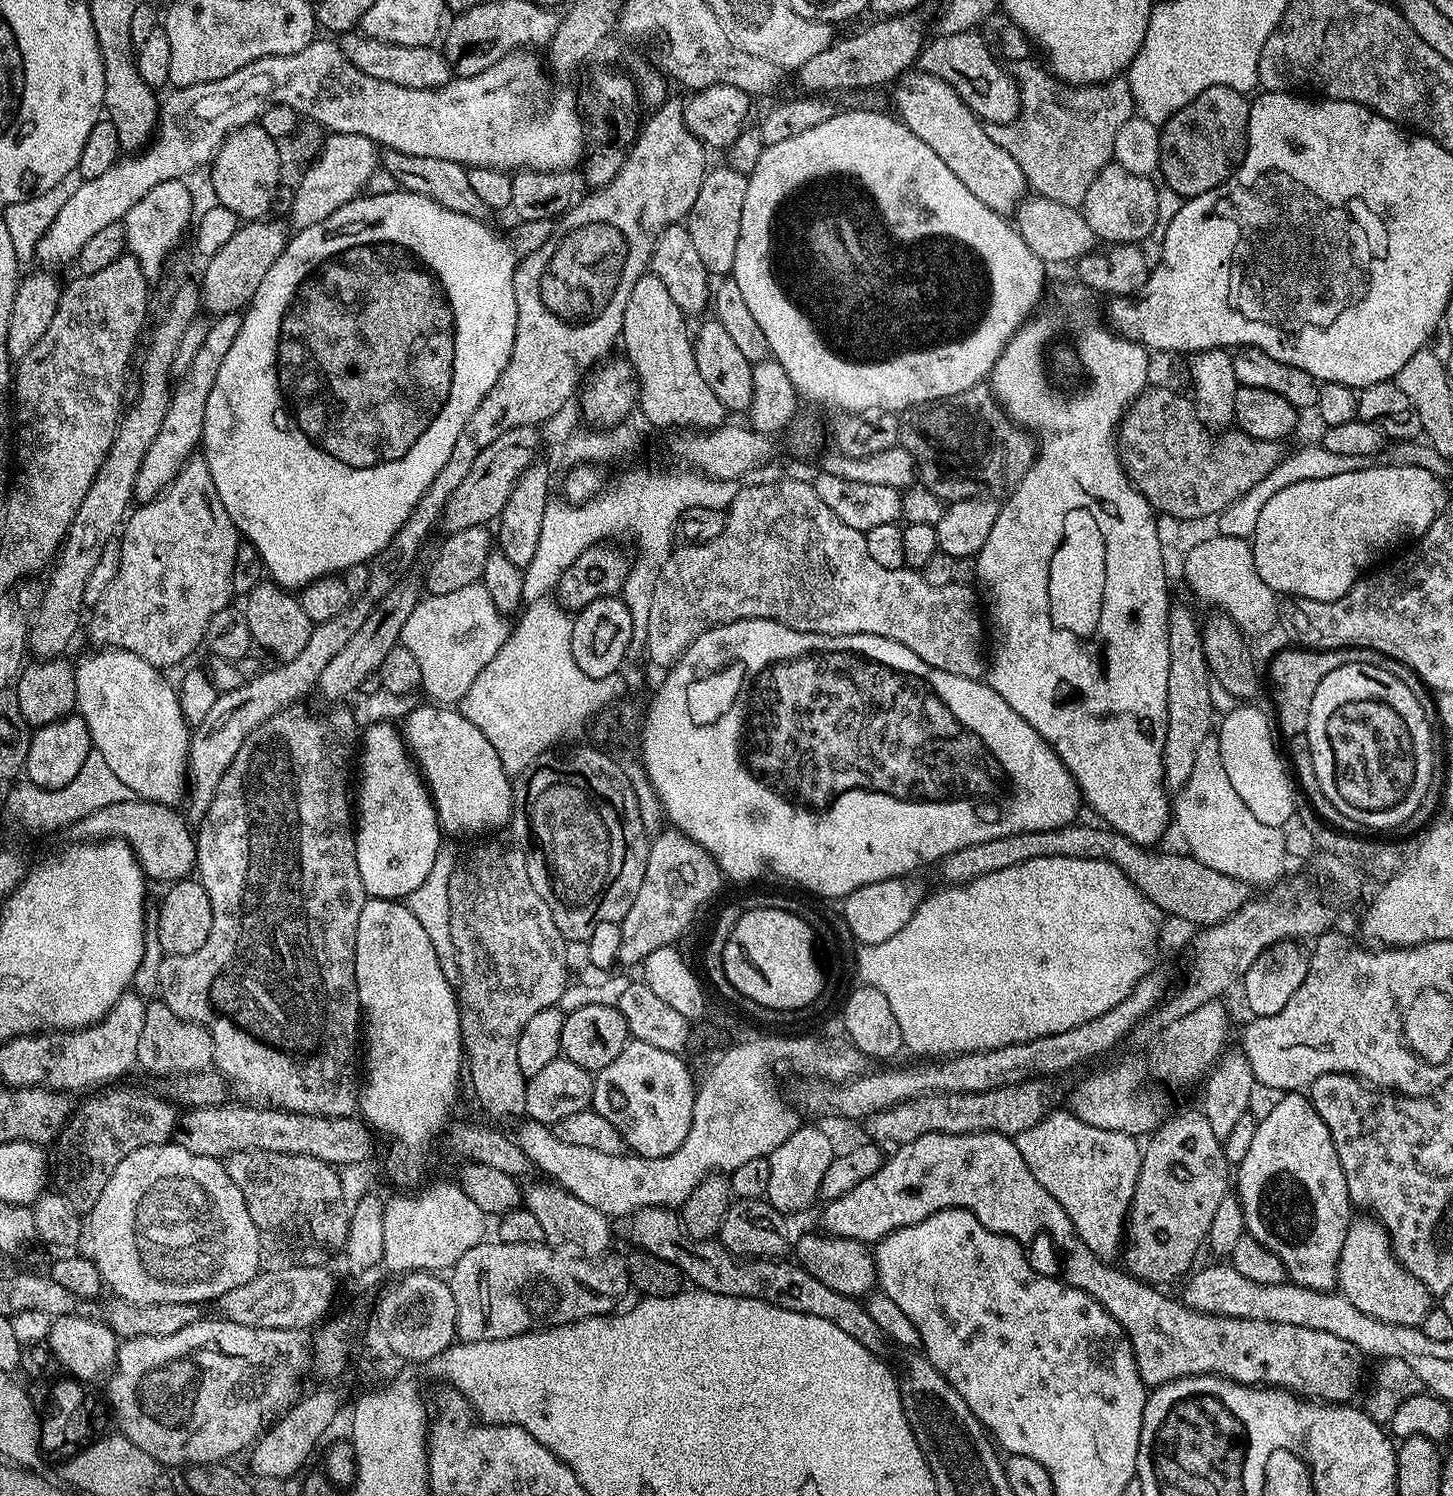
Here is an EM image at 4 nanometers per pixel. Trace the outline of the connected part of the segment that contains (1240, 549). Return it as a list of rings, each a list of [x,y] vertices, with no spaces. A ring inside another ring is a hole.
[[[1218,536],[1207,539],[1206,542],[1199,543],[1194,550],[1187,554],[1185,560],[1185,574],[1183,583],[1188,583],[1188,588],[1204,604],[1209,604],[1209,609],[1225,612],[1235,622],[1236,625],[1249,637],[1255,638],[1263,632],[1268,632],[1271,628],[1275,629],[1278,624],[1278,596],[1273,592],[1266,582],[1258,574],[1254,566],[1254,554],[1252,545],[1247,539],[1242,537]]]

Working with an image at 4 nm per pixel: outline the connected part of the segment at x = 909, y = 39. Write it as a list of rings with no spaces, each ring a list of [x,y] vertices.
[[[901,14],[887,18],[876,18],[869,28],[848,36],[845,40],[837,39],[822,54],[814,54],[810,62],[806,62],[801,68],[795,69],[794,76],[800,83],[799,91],[804,94],[833,94],[832,92],[850,92],[854,88],[876,88],[879,84],[891,85],[909,71],[920,59],[920,49],[926,43],[924,36],[924,24],[916,14]]]

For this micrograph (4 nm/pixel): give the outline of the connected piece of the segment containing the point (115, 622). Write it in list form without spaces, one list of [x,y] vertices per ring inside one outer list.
[[[200,454],[193,455],[185,460],[184,465],[178,470],[178,474],[161,490],[160,495],[154,497],[153,500],[141,503],[139,507],[140,509],[137,512],[135,509],[122,525],[122,531],[118,536],[120,541],[118,574],[114,574],[114,582],[110,582],[110,586],[106,586],[106,594],[102,594],[102,598],[98,598],[96,605],[91,608],[92,621],[89,624],[87,621],[86,632],[88,628],[96,646],[121,648],[127,652],[138,654],[146,662],[153,664],[155,668],[169,670],[168,668],[174,667],[175,664],[182,663],[196,647],[201,647],[204,644],[204,635],[208,629],[210,618],[214,614],[218,614],[218,610],[229,607],[231,600],[228,599],[233,599],[234,596],[232,583],[230,582],[230,577],[234,574],[234,554],[238,554],[238,546],[242,542],[242,537],[236,531],[230,514],[226,514],[226,506],[222,506],[222,498],[218,498],[214,478],[210,478],[210,466],[204,461],[203,455]]]

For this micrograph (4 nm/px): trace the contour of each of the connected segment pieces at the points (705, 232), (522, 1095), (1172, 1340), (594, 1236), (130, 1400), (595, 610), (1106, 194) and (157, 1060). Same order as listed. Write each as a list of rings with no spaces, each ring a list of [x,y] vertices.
[[[727,166],[709,167],[704,174],[704,181],[698,190],[698,198],[694,198],[694,206],[690,206],[686,217],[686,226],[690,230],[690,238],[699,256],[702,266],[713,277],[724,278],[734,266],[734,254],[738,250],[738,238],[742,226],[742,202],[746,202],[746,186],[748,176],[743,172]]]
[[[480,844],[461,855],[454,866],[454,874],[450,874],[450,938],[456,951],[456,965],[460,971],[458,981],[458,1003],[460,1006],[460,1043],[463,1055],[466,1057],[466,1072],[472,1075],[472,1088],[484,1107],[488,1116],[496,1120],[508,1120],[511,1116],[525,1115],[526,1086],[528,1081],[522,1074],[522,1066],[518,1066],[518,1038],[522,1034],[526,1022],[538,1014],[538,1010],[555,1008],[562,998],[562,990],[570,983],[570,973],[566,966],[566,941],[554,922],[554,914],[550,914],[550,906],[542,902],[542,894],[534,890],[534,882],[530,882],[530,874],[526,866],[526,858],[519,847],[508,844]]]
[[[935,1132],[922,1134],[922,1138],[914,1138],[914,1142],[899,1145],[893,1152],[896,1153],[885,1159],[878,1174],[873,1174],[871,1178],[866,1178],[866,1182],[854,1186],[850,1194],[842,1194],[842,1198],[834,1198],[823,1205],[824,1213],[820,1220],[824,1223],[823,1231],[827,1235],[879,1242],[883,1236],[888,1236],[894,1230],[914,1226],[930,1218],[930,1214],[947,1208],[965,1208],[967,1212],[976,1215],[978,1222],[986,1226],[986,1230],[994,1230],[994,1234],[1009,1236],[1021,1242],[1029,1242],[1040,1231],[1044,1231],[1064,1251],[1064,1283],[1069,1288],[1077,1288],[1093,1296],[1126,1330],[1134,1350],[1138,1374],[1145,1386],[1165,1384],[1183,1376],[1224,1376],[1235,1384],[1283,1388],[1285,1392],[1294,1392],[1309,1400],[1329,1404],[1351,1401],[1351,1396],[1359,1388],[1359,1392],[1361,1391],[1362,1381],[1366,1376],[1366,1357],[1358,1350],[1358,1346],[1350,1346],[1350,1342],[1334,1338],[1334,1334],[1326,1334],[1326,1330],[1310,1330],[1306,1326],[1286,1326],[1282,1322],[1258,1322],[1250,1318],[1212,1316],[1209,1312],[1197,1312],[1194,1308],[1186,1307],[1177,1297],[1175,1300],[1174,1297],[1167,1296],[1159,1287],[1137,1279],[1123,1267],[1100,1260],[1083,1242],[1062,1205],[1034,1178],[1013,1137],[997,1132]]]
[[[543,1182],[544,1184],[532,1184],[522,1196],[523,1207],[530,1210],[530,1214],[534,1214],[534,1218],[538,1218],[538,1223],[542,1226],[542,1234],[545,1241],[552,1246],[560,1246],[556,1244],[573,1244],[576,1248],[581,1248],[583,1255],[588,1258],[599,1258],[609,1251],[608,1243],[612,1240],[612,1228],[609,1217],[602,1215],[598,1210],[594,1210],[594,1206],[586,1206],[586,1202],[582,1202],[582,1198],[574,1198],[574,1194],[570,1194],[554,1182]]]
[[[202,1318],[190,1326],[185,1326],[183,1330],[177,1330],[175,1334],[170,1334],[167,1338],[130,1338],[124,1340],[116,1349],[116,1362],[107,1377],[108,1383],[108,1404],[112,1407],[112,1412],[116,1415],[116,1420],[120,1423],[119,1431],[128,1437],[138,1450],[146,1450],[150,1458],[154,1458],[158,1463],[165,1466],[171,1464],[184,1464],[191,1466],[194,1464],[218,1464],[227,1461],[228,1456],[235,1452],[251,1449],[252,1445],[260,1439],[262,1433],[279,1417],[288,1411],[297,1399],[296,1383],[300,1376],[310,1372],[312,1354],[310,1351],[310,1336],[307,1331],[298,1329],[254,1329],[250,1326],[240,1326],[236,1322],[223,1318],[208,1320]]]
[[[619,595],[599,596],[590,606],[575,613],[572,620],[572,637],[570,646],[574,654],[574,662],[578,662],[578,670],[582,674],[594,678],[615,676],[621,671],[620,663],[625,663],[632,637],[630,610]]]
[[[1109,166],[1090,182],[1082,211],[1090,230],[1108,244],[1140,244],[1151,237],[1158,218],[1157,185],[1147,176],[1130,174],[1117,166]]]
[[[156,998],[148,1004],[146,1022],[142,1026],[142,1038],[138,1041],[137,1065],[163,1078],[171,1078],[186,1072],[201,1072],[213,1063],[212,1039],[208,1029],[193,1020],[184,1020],[170,1010],[163,1000]]]

